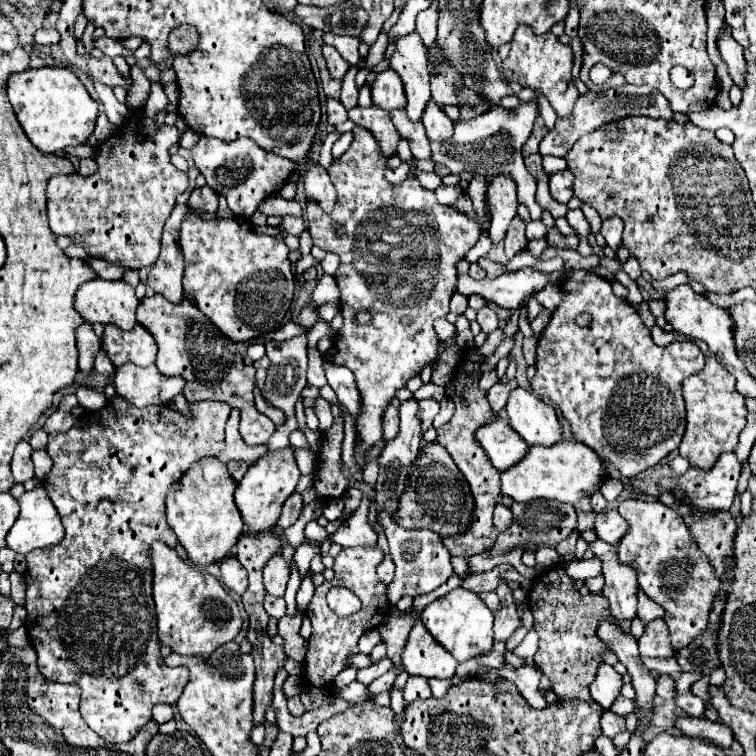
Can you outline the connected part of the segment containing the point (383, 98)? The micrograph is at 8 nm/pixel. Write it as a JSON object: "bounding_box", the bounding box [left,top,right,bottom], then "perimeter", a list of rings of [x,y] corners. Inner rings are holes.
{"bounding_box":[372,67,406,111],"perimeter":[[[392,67],[380,71],[372,83],[374,105],[382,107],[384,111],[394,111],[394,109],[404,107],[404,99],[406,99],[404,85],[398,73]]]}

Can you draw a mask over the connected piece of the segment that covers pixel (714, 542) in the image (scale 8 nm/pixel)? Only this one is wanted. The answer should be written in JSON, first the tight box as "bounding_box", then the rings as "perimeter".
{"bounding_box":[686,511,736,583],"perimeter":[[[720,511],[720,515],[708,515],[708,519],[686,519],[692,539],[698,543],[702,553],[710,559],[710,565],[722,583],[730,581],[728,559],[734,559],[734,535],[736,521],[728,511]]]}

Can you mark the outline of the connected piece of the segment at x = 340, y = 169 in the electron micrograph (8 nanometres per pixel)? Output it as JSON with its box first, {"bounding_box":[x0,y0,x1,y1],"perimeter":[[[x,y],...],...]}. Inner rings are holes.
{"bounding_box":[306,127,480,469],"perimeter":[[[354,127],[352,133],[354,141],[350,149],[340,159],[334,159],[328,169],[328,175],[338,193],[332,213],[326,215],[314,199],[308,199],[306,215],[314,245],[340,257],[340,267],[334,273],[334,279],[340,287],[340,313],[344,317],[344,327],[334,337],[334,355],[330,359],[334,365],[348,367],[354,373],[356,387],[360,391],[362,407],[356,417],[354,465],[358,469],[364,469],[366,451],[382,439],[382,417],[396,391],[402,389],[412,377],[420,375],[428,363],[436,361],[440,339],[434,331],[434,319],[448,315],[448,303],[456,291],[456,263],[478,241],[480,225],[476,225],[474,219],[466,217],[456,207],[440,205],[434,197],[434,191],[424,189],[412,175],[408,175],[408,179],[400,185],[388,183],[384,177],[386,159],[380,155],[372,133],[364,131],[364,127]],[[334,215],[344,215],[342,223],[346,227],[346,233],[340,237],[334,233]],[[360,309],[368,309],[372,313],[372,325],[358,327],[354,323],[354,315]],[[402,317],[412,317],[414,323],[406,327],[400,323]]]}

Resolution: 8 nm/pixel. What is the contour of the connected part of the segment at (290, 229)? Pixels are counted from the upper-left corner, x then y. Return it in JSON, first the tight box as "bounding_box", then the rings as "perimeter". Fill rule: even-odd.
{"bounding_box":[280,215,306,235],"perimeter":[[[284,215],[284,217],[282,217],[282,223],[280,223],[280,229],[282,229],[284,233],[290,233],[290,235],[300,235],[306,227],[304,227],[304,219],[302,219],[302,217]]]}

